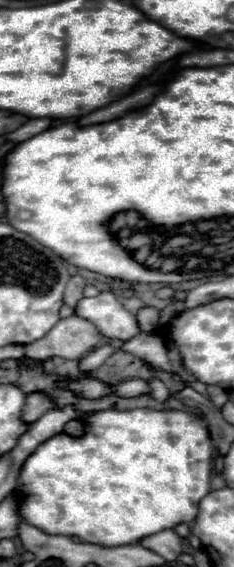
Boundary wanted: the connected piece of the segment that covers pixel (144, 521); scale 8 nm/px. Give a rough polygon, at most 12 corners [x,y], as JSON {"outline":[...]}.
{"outline":[[187,412],[77,416],[23,462],[21,518],[133,544],[195,520],[213,442]]}

